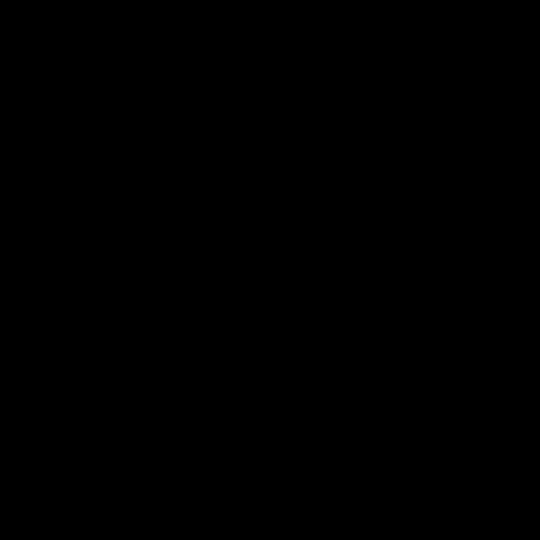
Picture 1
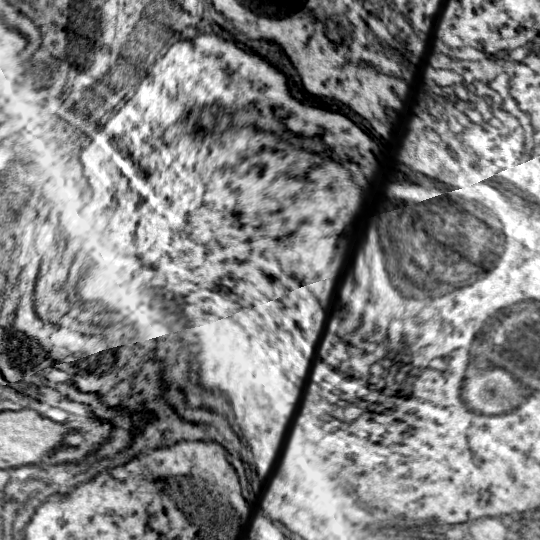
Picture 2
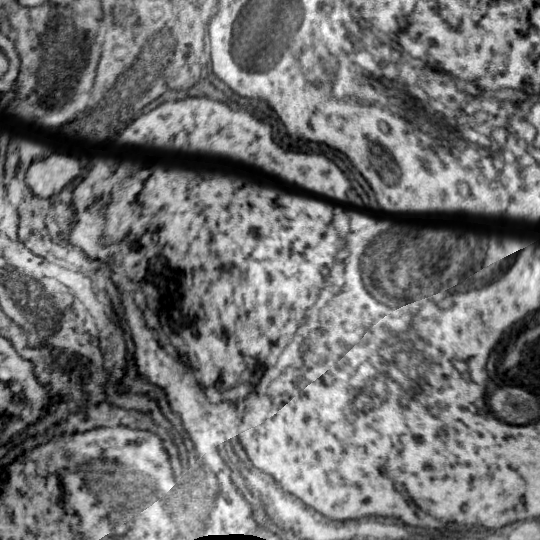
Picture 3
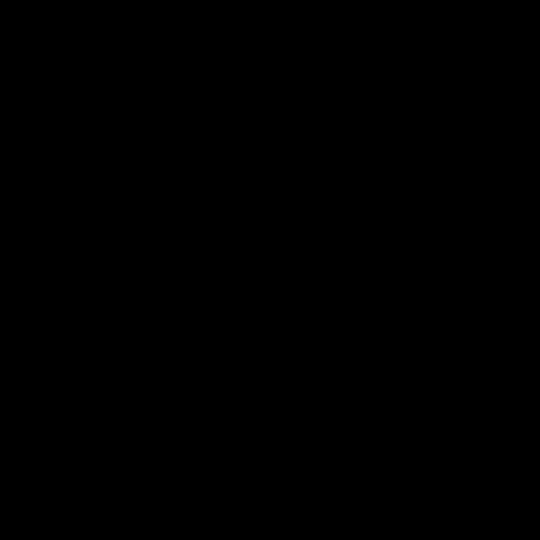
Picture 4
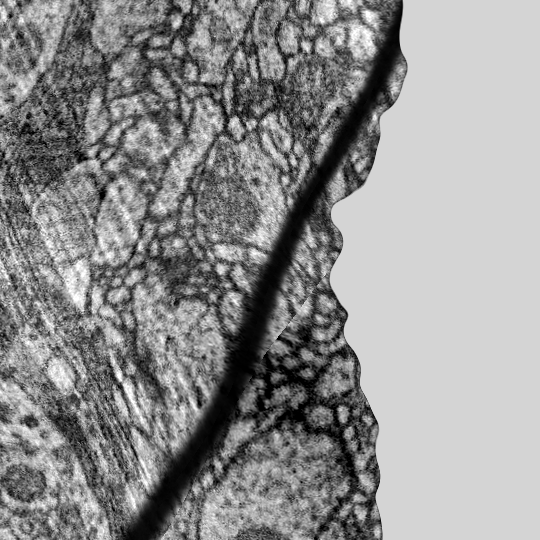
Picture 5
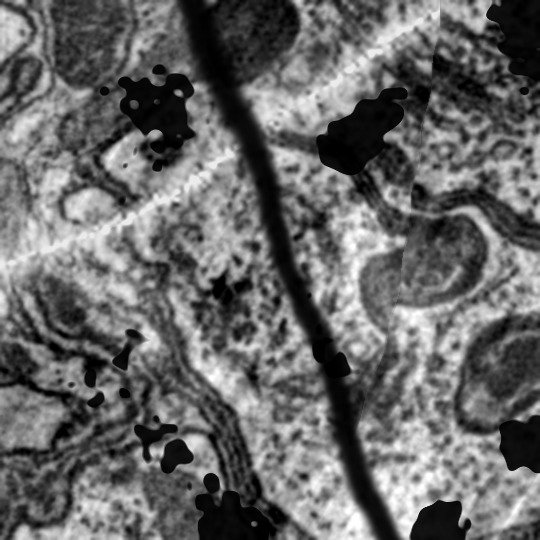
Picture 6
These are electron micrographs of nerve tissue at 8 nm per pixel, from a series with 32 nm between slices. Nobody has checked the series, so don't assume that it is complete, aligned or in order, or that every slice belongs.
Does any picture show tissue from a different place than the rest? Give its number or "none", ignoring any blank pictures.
5

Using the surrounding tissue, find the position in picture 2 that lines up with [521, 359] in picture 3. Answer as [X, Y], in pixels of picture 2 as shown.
[506, 340]

